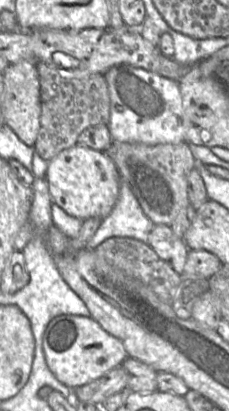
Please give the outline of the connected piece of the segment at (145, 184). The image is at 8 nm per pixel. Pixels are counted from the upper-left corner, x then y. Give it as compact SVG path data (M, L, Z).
M113 140L106 153L115 163L121 182L129 186L144 214L155 225L171 225L189 205L187 176L195 168L195 159L188 142L146 145Z

